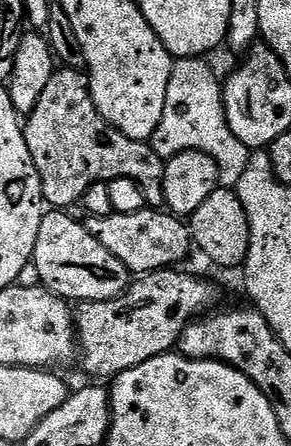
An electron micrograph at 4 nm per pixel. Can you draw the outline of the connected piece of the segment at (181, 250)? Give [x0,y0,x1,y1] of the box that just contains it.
[85,207,193,275]

